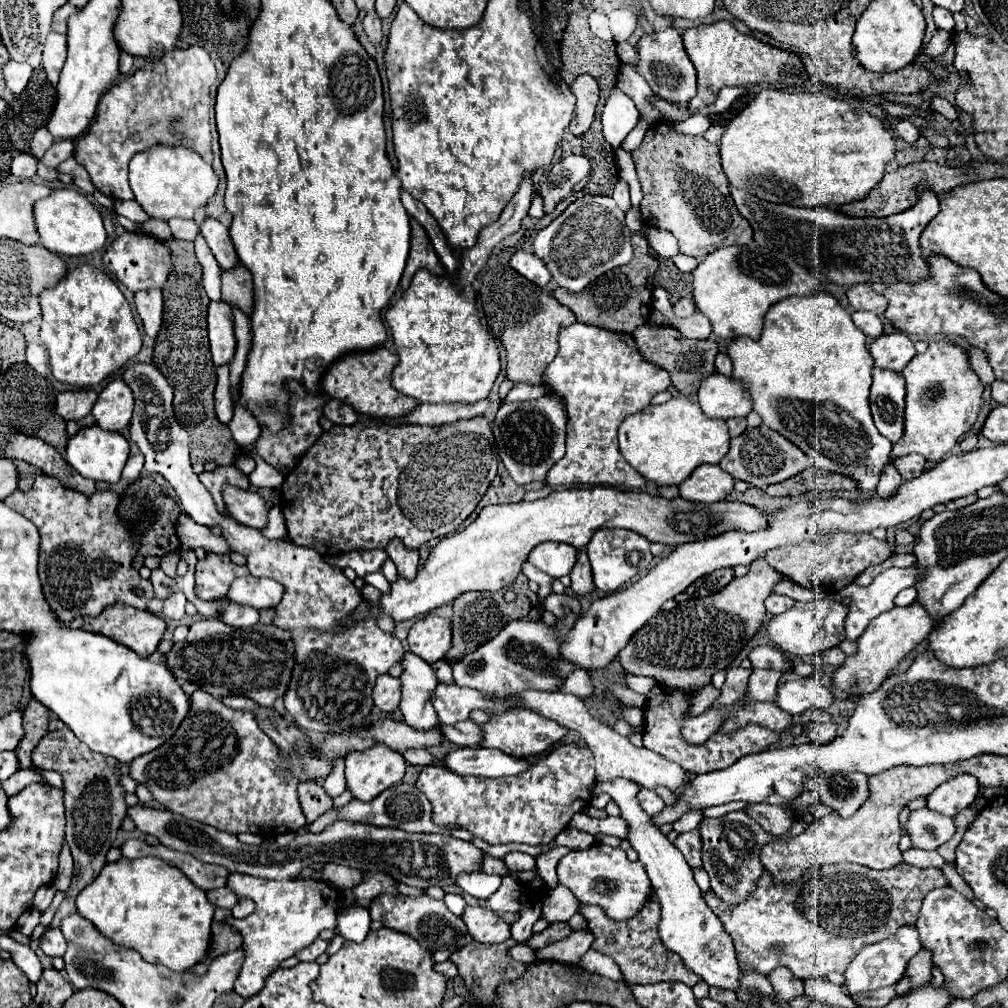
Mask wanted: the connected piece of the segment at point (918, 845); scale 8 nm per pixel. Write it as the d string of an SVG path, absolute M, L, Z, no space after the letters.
M919 808L911 812L903 830L909 834L912 848L933 851L953 836L955 826L953 818L931 812L929 808Z

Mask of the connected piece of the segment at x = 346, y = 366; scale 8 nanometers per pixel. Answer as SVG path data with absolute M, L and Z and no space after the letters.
M377 348L377 350L365 352L365 354L343 356L335 364L331 364L329 372L321 380L321 386L323 386L323 390L327 390L327 394L331 398L343 400L351 408L355 408L355 412L359 412L359 414L373 416L379 420L403 418L403 416L411 414L419 402L413 398L407 398L405 394L397 392L391 386L391 374L397 364L399 364L397 356L391 354L387 348Z

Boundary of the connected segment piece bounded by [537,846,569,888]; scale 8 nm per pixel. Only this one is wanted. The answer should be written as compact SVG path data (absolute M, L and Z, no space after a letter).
M555 846L553 850L549 850L549 852L545 852L545 854L541 854L541 856L537 858L537 872L539 872L539 876L545 880L545 884L547 884L549 888L557 888L555 866L557 866L557 862L559 862L567 852L569 852L567 846Z

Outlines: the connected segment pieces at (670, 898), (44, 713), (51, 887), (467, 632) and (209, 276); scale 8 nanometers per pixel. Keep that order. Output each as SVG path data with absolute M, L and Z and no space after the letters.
M615 778L611 782L597 782L591 790L593 794L607 792L621 808L621 818L629 826L627 840L631 848L639 854L639 860L645 864L645 870L653 884L653 892L661 904L659 936L665 948L677 952L687 964L687 968L701 976L709 986L717 986L721 990L731 990L737 994L741 988L741 970L735 958L733 940L723 932L721 920L701 898L701 890L693 880L691 866L685 862L683 854L675 848L673 842L667 840L667 836L653 824L651 816L647 816L647 812L641 808L637 800L641 786L627 778Z
M31 700L29 706L23 710L25 736L19 742L19 746L15 748L15 754L17 754L21 770L31 770L31 772L39 774L39 770L31 762L31 750L47 734L47 718L49 718L49 710L43 708L43 704L39 704L37 700Z
M47 884L45 888L39 888L39 892L35 894L35 900L33 900L33 908L35 908L37 912L45 912L47 906L51 904L55 892L57 892L55 884Z
M521 574L515 584L511 586L511 590L515 592L515 602L507 602L503 598L503 592L469 592L459 596L459 600L455 600L453 604L453 648L447 652L445 660L449 664L459 662L463 656L475 652L475 648L479 648L481 644L489 642L493 636L497 636L497 632L511 620L517 618L529 618L531 612L531 590L527 588L529 578L525 574Z
M201 234L195 240L195 254L203 270L203 288L207 296L211 300L221 300L221 268Z

